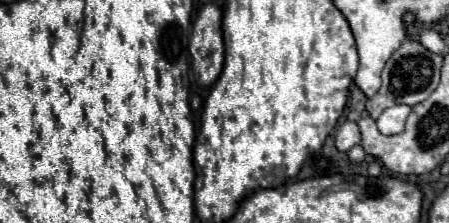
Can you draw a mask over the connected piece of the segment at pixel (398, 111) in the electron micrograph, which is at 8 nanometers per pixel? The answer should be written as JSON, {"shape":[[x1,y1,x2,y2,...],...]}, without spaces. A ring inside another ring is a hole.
{"shape":[[405,104,387,108,379,116,379,132,385,134,385,136,393,136,393,134,403,132,403,126,405,126,405,120,407,120,409,112,411,112,411,106,405,106]]}

